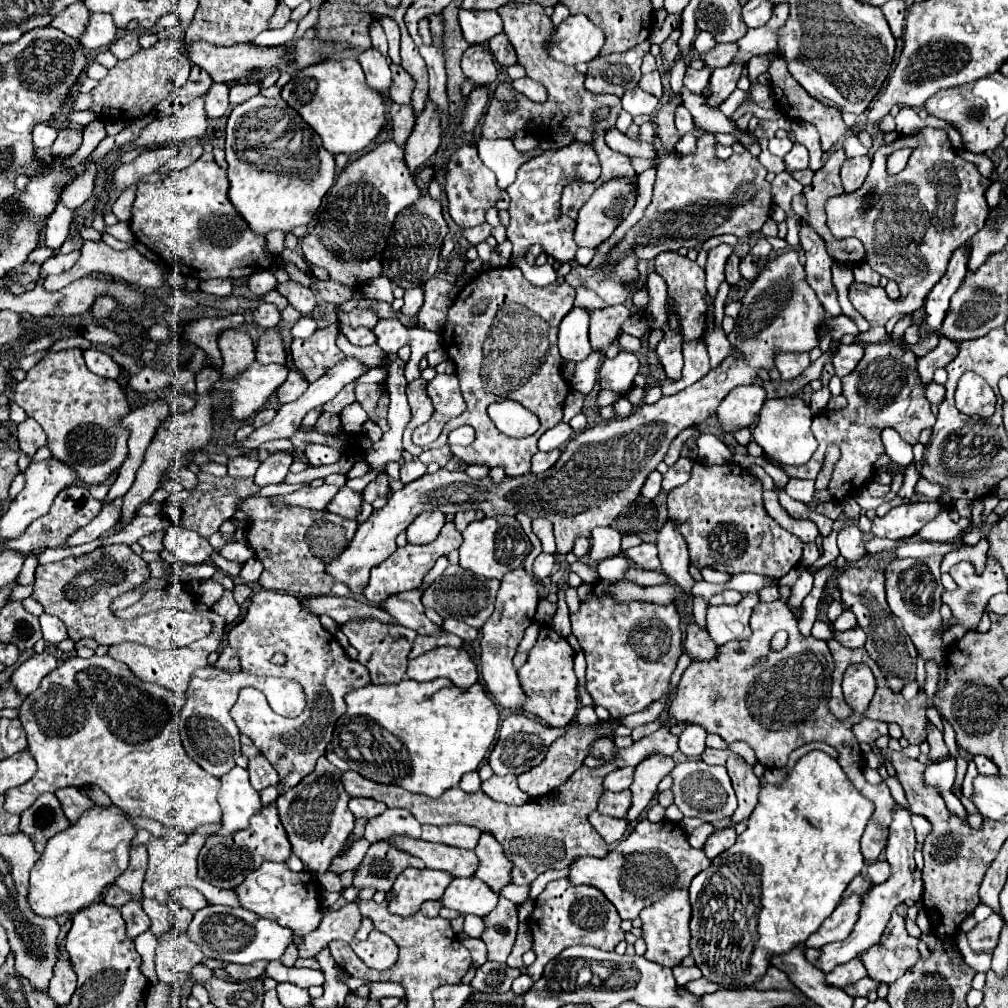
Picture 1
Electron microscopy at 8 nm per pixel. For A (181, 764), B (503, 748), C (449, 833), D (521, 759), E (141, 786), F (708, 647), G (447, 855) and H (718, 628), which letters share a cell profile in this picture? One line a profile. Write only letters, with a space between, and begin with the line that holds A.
A E
B D
C
F
G
H

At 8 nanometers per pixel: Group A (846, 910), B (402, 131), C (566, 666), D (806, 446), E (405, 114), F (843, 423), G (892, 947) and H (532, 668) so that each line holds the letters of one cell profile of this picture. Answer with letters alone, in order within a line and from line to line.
A
B E
C H
D
F
G

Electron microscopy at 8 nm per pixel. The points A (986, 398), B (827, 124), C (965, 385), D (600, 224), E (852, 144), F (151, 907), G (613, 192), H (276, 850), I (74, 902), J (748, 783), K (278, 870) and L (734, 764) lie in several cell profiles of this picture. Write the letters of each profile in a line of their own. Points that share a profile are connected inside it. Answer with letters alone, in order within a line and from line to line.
A C
B
D G
E
F
H
I
J L
K

